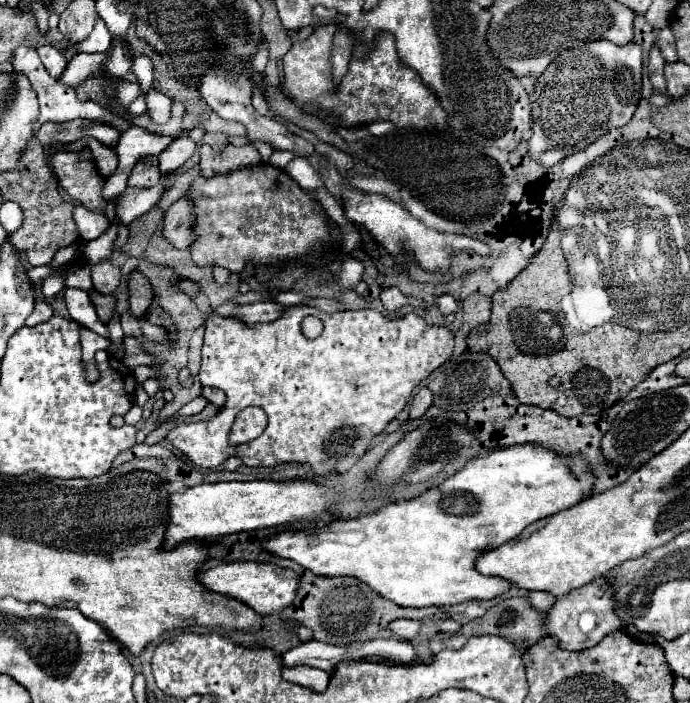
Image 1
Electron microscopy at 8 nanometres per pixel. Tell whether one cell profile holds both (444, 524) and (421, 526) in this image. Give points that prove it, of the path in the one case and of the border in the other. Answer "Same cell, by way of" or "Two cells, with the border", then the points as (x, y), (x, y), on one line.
Same cell, by way of (433, 526)

